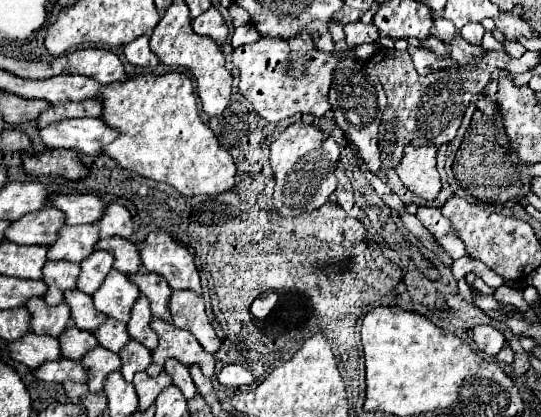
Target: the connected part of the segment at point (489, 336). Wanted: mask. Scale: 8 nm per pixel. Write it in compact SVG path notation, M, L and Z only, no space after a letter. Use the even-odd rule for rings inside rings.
M475 326L473 328L473 342L477 348L489 356L495 356L505 346L505 336L493 326Z

